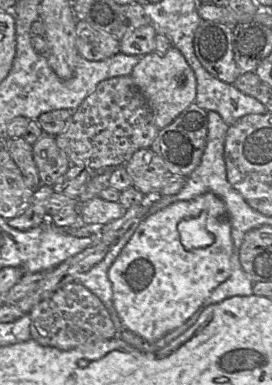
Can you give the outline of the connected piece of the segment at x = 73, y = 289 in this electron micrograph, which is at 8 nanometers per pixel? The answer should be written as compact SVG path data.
M71 282L39 302L29 311L31 338L42 346L68 351L83 345L95 345L116 335L114 323L102 301L79 282Z

